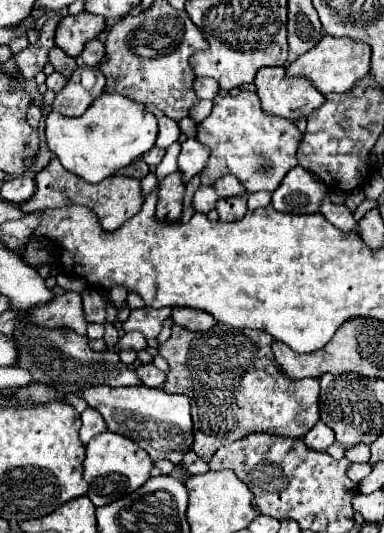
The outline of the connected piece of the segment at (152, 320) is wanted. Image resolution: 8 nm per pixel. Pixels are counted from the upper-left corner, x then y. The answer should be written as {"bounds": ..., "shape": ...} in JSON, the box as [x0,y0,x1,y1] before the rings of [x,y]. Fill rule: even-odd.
{"bounds":[122,306,172,340],"shape":[[[166,306],[166,308],[138,308],[138,310],[132,310],[128,320],[122,324],[122,328],[126,332],[132,332],[132,330],[140,330],[144,334],[146,340],[152,340],[160,334],[162,330],[162,322],[164,318],[168,318],[172,314],[172,308]]]}

